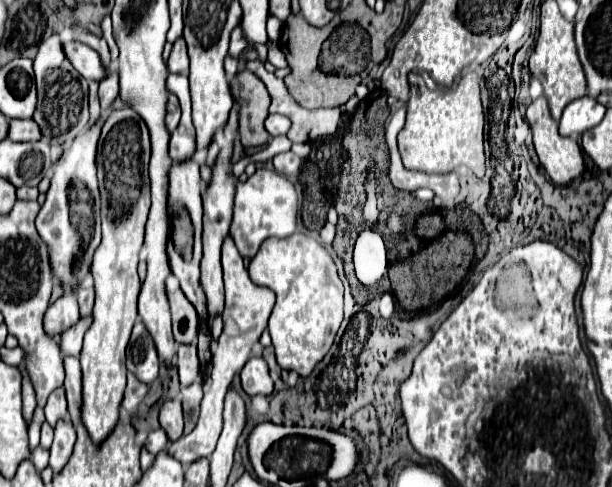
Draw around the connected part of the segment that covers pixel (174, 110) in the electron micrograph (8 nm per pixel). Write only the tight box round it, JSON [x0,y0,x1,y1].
[167,93,181,131]

